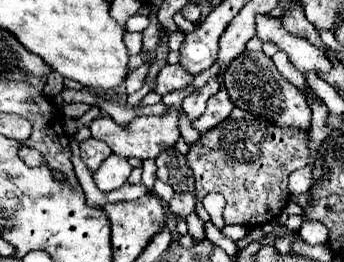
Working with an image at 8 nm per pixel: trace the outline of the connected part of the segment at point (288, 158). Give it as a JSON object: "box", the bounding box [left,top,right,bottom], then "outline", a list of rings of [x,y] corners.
{"box":[186,107,308,227],"outline":[[[234,107],[226,121],[202,133],[186,153],[186,161],[196,179],[198,217],[202,221],[210,219],[202,207],[202,199],[208,193],[220,193],[226,199],[226,223],[258,227],[276,221],[290,201],[288,175],[304,167],[308,163],[308,155],[308,133],[276,127],[262,117]]]}

